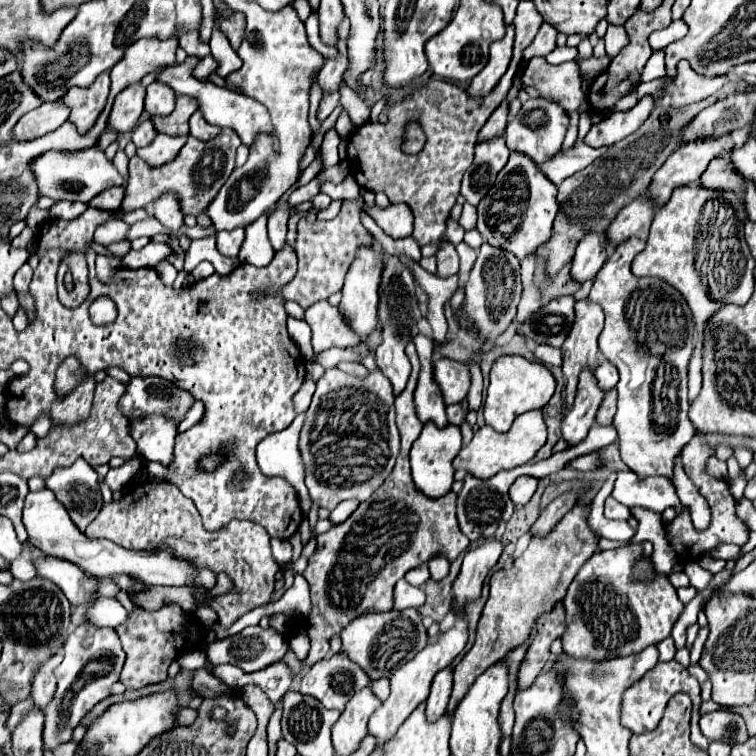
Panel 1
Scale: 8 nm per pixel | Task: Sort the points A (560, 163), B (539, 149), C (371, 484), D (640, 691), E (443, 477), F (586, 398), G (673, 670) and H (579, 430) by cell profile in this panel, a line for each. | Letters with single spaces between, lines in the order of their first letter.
A
B
C
D G
E
F H

